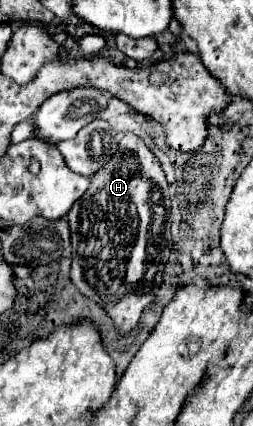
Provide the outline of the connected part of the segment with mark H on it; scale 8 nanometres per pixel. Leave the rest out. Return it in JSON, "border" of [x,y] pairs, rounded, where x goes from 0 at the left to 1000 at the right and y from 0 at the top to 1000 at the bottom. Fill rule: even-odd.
{"border":[[[498,315],[443,376],[411,385],[356,418],[356,441],[324,455],[316,469],[269,498],[269,526],[285,545],[285,629],[277,657],[285,667],[348,700],[395,704],[419,737],[443,746],[458,775],[514,779],[545,751],[561,728],[609,704],[625,667],[625,648],[640,653],[648,624],[680,592],[680,554],[672,554],[672,446],[656,413],[625,371],[577,347],[561,324],[530,315]],[[625,441],[625,479],[601,474],[601,455]]]}

